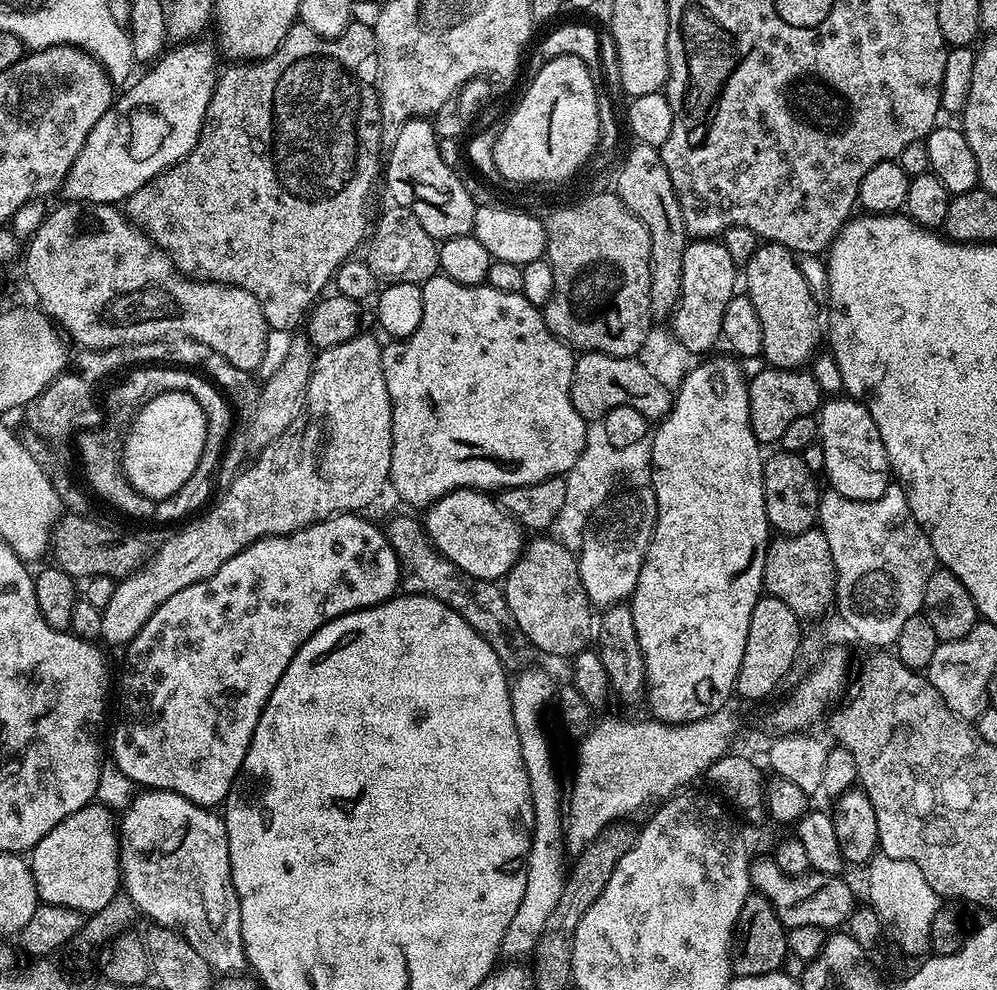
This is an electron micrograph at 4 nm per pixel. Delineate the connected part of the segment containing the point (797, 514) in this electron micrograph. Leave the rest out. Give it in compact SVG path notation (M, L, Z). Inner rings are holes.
M776 450L764 461L764 501L768 515L768 527L781 537L797 536L817 527L820 519L821 485L816 485L816 476L808 469L803 455Z

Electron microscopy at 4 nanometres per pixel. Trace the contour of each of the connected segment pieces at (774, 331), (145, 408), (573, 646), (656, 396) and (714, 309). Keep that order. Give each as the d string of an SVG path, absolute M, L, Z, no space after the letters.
M757 243L752 256L743 265L742 284L748 287L745 288L746 295L750 302L754 302L754 310L758 310L758 322L762 322L765 361L774 368L807 365L817 351L816 343L822 340L822 308L816 303L814 294L810 294L810 286L806 286L806 278L802 278L802 270L793 252L781 244Z
M184 391L158 394L158 398L146 402L140 408L131 423L127 425L127 432L128 437L125 438L124 444L122 443L125 477L131 482L132 487L138 489L141 496L145 496L148 500L153 502L168 500L191 478L202 458L202 450L206 446L208 433L206 409L198 406L198 402Z
M540 534L537 540L529 539L525 543L519 558L516 560L515 566L508 571L508 575L504 577L502 581L502 587L504 589L504 597L506 602L510 606L510 614L514 614L514 622L518 622L518 630L522 630L522 634L526 634L526 638L530 638L532 645L536 647L537 653L543 654L544 652L548 656L567 656L567 658L573 658L580 651L587 649L590 642L588 639L593 639L594 636L594 620L592 624L592 612L594 613L594 606L588 600L586 590L582 586L582 578L580 577L580 562L575 551L572 552L564 544L559 544L556 540L551 540L548 534Z
M581 351L576 356L570 398L574 402L574 410L578 410L578 414L586 422L603 421L607 412L623 404L629 404L634 410L638 410L638 414L645 416L649 422L659 422L672 409L674 396L669 385L656 381L646 371L646 366L642 366L639 358Z
M696 238L689 243L682 258L680 297L670 313L670 331L693 354L708 354L721 339L722 314L726 302L738 292L738 263L730 256L726 246L716 238Z

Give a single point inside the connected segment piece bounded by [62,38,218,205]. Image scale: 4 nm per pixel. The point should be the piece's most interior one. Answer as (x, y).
(155, 123)

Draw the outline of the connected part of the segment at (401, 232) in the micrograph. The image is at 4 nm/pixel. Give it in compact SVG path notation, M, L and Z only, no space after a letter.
M399 206L391 207L381 214L377 224L375 221L367 237L366 262L373 274L381 281L423 285L424 281L437 275L440 267L440 249L437 241L433 240L430 234L426 234L426 230L422 230L422 222L418 222L418 218L414 218L410 210Z

